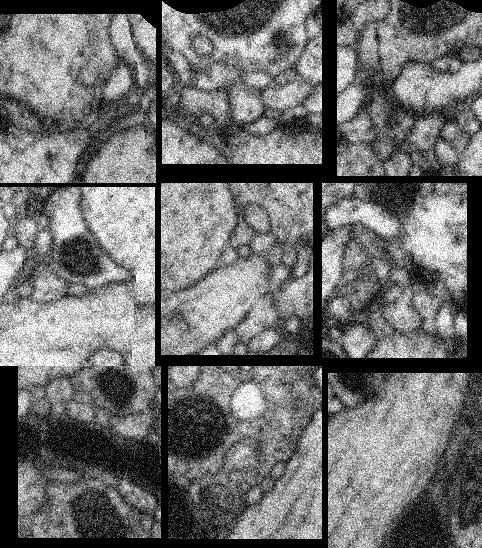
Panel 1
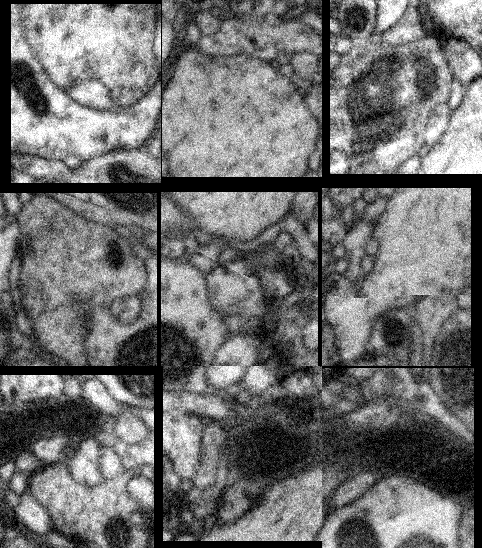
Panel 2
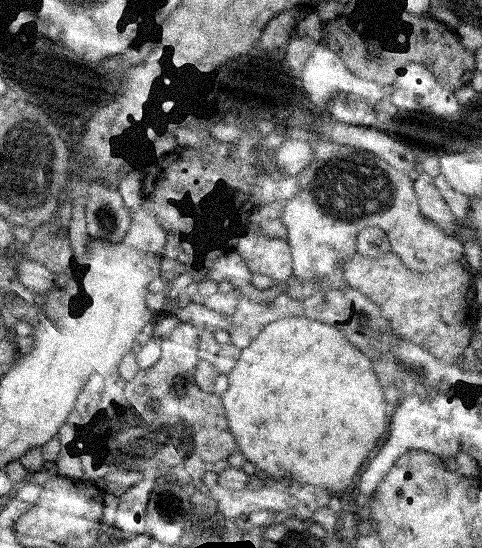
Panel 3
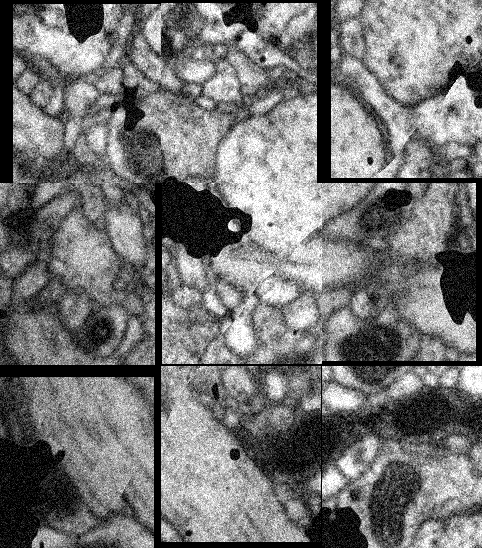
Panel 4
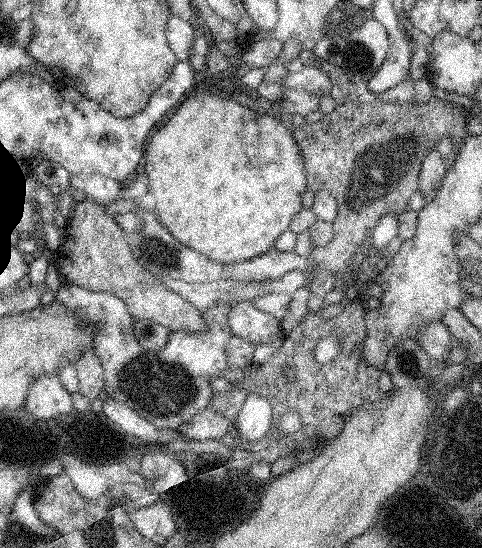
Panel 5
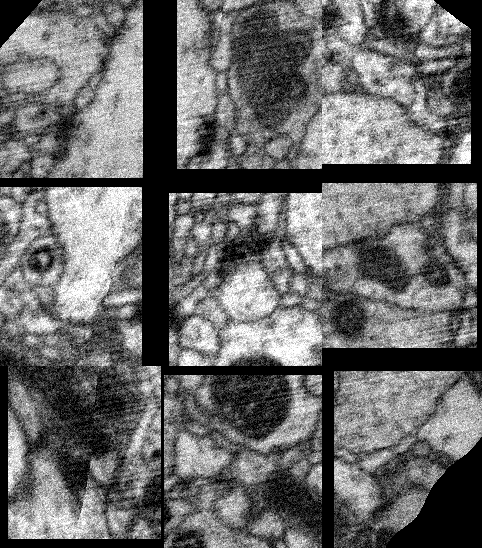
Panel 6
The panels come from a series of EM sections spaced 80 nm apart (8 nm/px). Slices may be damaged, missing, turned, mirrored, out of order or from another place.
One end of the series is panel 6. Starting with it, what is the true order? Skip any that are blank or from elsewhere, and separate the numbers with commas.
6, 2, 3, 5, 4, 1

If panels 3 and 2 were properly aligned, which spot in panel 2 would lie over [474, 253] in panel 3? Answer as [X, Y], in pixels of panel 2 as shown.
[23, 301]

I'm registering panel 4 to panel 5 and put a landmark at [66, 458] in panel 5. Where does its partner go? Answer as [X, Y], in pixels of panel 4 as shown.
[454, 433]

